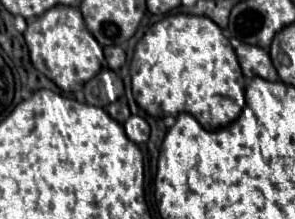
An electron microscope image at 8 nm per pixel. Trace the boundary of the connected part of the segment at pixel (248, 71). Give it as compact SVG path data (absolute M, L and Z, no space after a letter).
M243 43L235 49L235 53L237 53L239 65L243 69L243 75L247 79L253 79L253 77L263 77L267 81L277 81L279 79L275 67L271 63L271 57L265 49Z

